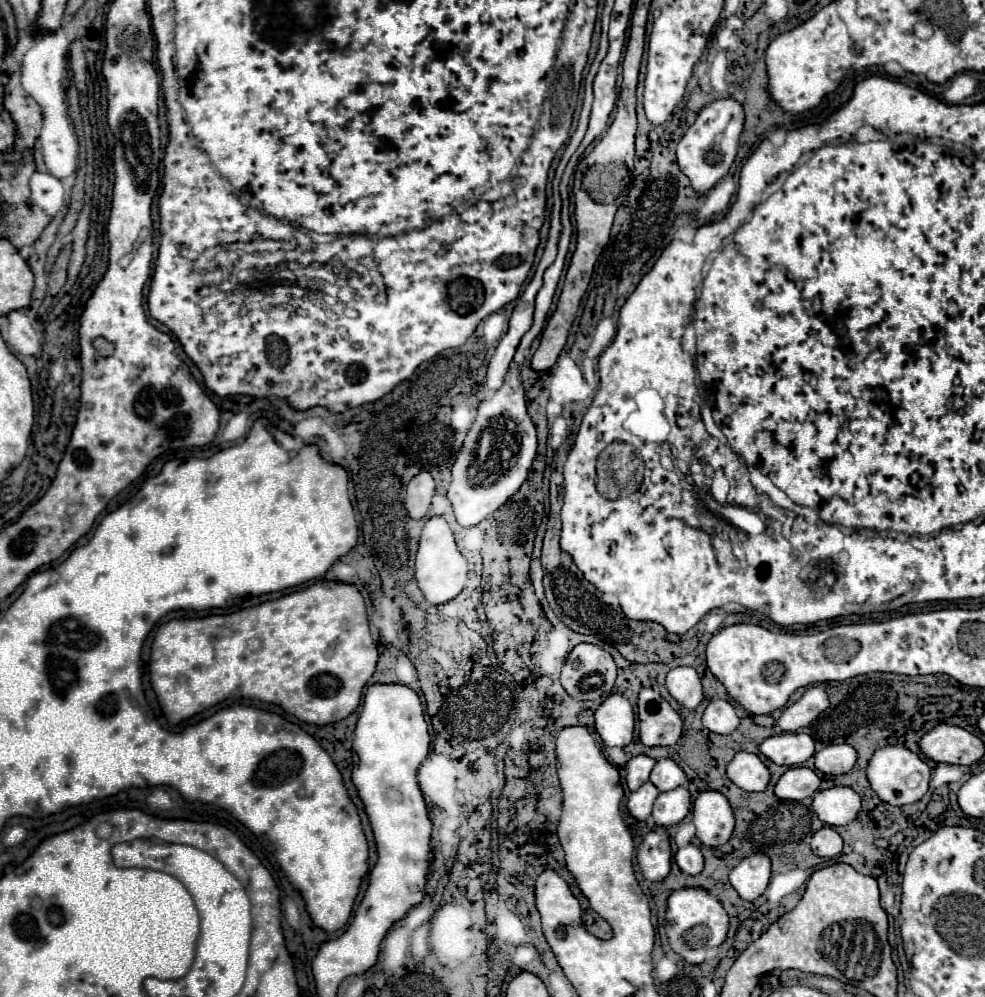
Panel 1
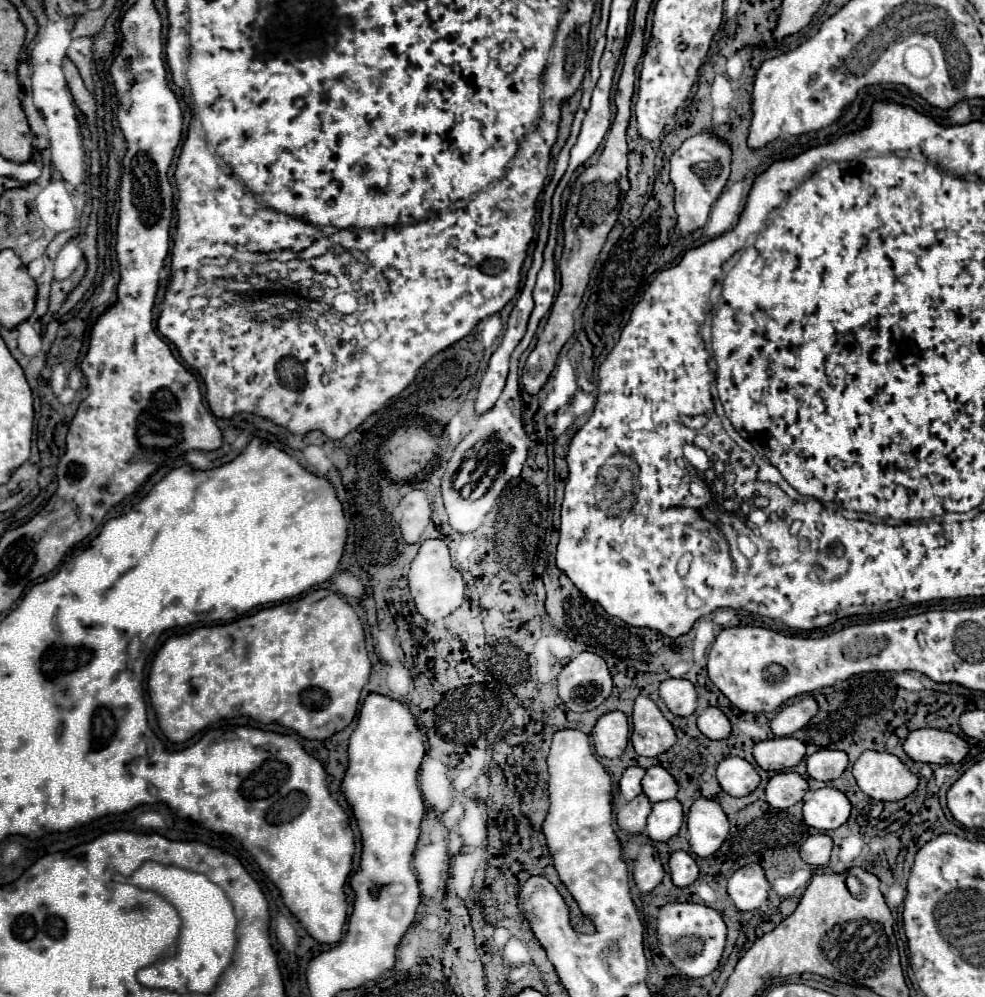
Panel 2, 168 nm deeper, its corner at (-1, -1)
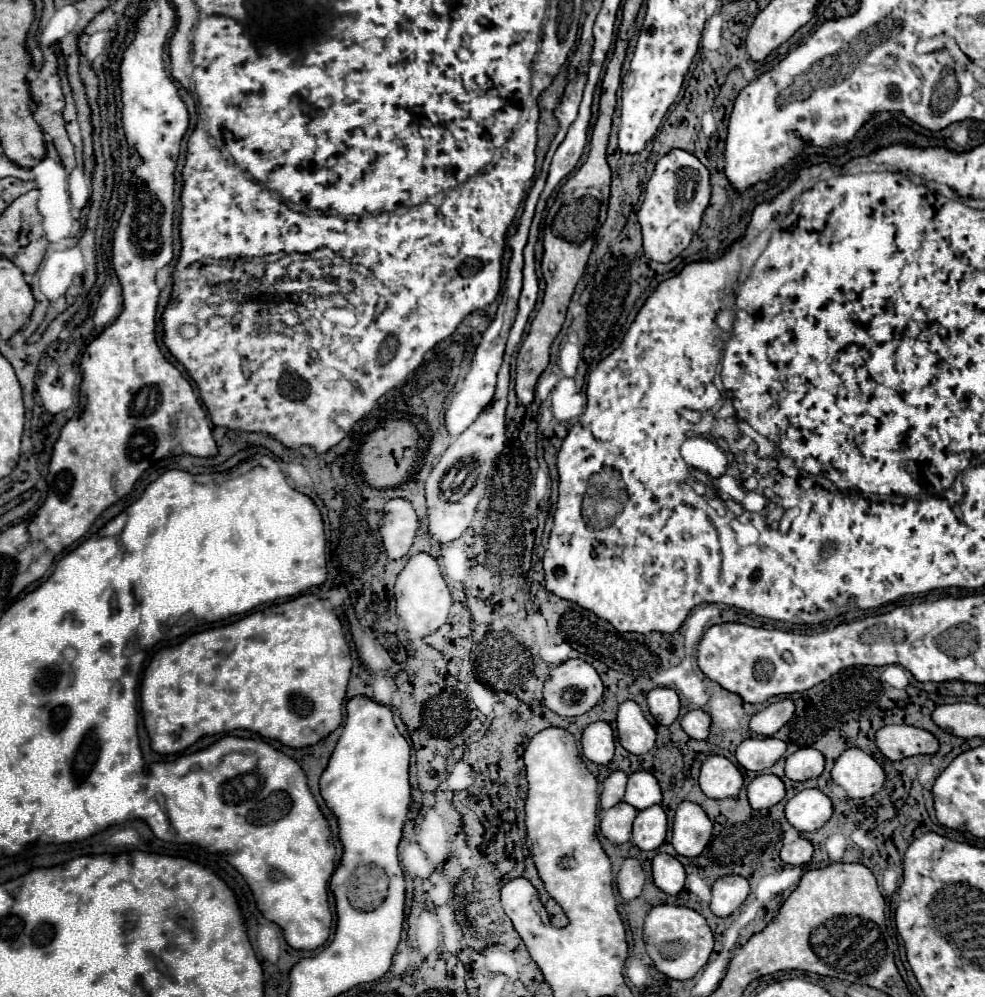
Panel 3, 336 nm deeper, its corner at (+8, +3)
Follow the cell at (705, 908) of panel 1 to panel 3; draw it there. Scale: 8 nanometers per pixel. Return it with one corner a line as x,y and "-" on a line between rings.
656,905
650,909
644,921
644,941
656,969
666,977
678,981
692,979
706,965
714,947
714,937
704,917
688,907
676,905

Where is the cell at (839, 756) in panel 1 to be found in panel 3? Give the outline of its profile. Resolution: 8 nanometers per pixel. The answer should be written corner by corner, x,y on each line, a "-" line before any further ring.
804,747
786,757
784,775
792,781
806,781
812,777
818,777
824,769
824,755
816,749

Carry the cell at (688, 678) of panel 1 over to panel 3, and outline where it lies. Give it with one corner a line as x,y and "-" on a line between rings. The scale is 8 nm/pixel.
656,687
648,693
648,709
654,715
656,723
670,725
680,711
680,699
678,693
666,687

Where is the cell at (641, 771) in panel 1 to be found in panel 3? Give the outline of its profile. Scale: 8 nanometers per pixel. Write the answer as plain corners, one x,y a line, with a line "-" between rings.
622,771
612,773
612,775
604,781
602,795
600,795
600,807
602,807
604,811
622,801
624,789
626,789
626,781
628,781
628,775
622,773

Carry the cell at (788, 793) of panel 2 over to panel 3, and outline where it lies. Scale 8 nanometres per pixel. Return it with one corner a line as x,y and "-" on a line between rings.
758,775
748,785
748,801
754,809
768,809
786,795
782,779
776,775

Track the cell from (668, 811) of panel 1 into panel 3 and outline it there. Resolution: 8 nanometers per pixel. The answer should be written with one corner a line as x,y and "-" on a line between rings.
660,805
638,811
630,841
642,851
654,851
664,843
666,825
668,825
666,813

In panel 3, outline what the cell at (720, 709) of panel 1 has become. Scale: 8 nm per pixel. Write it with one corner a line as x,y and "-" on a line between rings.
694,709
682,717
680,725
686,731
686,735
690,735
692,739
704,741
708,737
708,729
710,729
710,715
704,713
702,709

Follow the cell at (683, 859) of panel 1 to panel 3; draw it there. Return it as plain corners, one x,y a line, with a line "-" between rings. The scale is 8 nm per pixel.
658,853
652,859
652,879
654,885
666,895
678,895
684,887
686,873
676,857
668,853

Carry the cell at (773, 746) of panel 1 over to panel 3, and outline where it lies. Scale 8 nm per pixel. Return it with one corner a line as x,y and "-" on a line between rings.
774,737
746,739
736,749
738,763
748,771
764,771
772,767
786,751
786,743

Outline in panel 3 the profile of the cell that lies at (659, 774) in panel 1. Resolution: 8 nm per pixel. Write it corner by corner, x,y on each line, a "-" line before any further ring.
646,771
632,773
628,777
624,801
638,811
648,809
652,805
658,805
662,801
662,793
658,789
658,781
654,781
654,775
646,773

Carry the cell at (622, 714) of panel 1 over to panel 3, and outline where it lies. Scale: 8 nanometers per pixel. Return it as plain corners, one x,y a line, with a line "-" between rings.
590,723
582,733
582,755
592,763
606,765
614,755
614,737
608,723

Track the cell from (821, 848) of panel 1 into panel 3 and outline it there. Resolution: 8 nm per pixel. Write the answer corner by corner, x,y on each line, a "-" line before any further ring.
796,839
794,843
790,845
784,845
780,849
780,859
788,865
794,865
794,867
800,867
800,865
806,865
810,859
812,859
812,853
814,853
814,847
808,839

